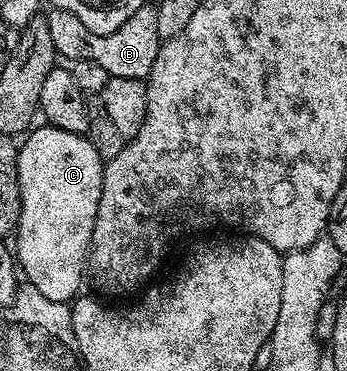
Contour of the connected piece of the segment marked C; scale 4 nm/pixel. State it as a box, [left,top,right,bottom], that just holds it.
[16,126,104,303]

